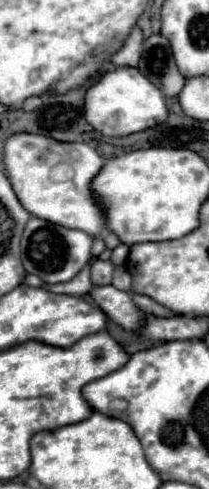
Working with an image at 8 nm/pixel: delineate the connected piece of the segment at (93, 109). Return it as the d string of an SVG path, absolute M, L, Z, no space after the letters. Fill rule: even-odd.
M120 66L102 74L100 80L86 90L84 116L88 124L104 136L128 136L164 122L168 110L164 94L160 94L160 90L156 90L156 86L152 86L152 82L148 82L140 70L132 66Z

